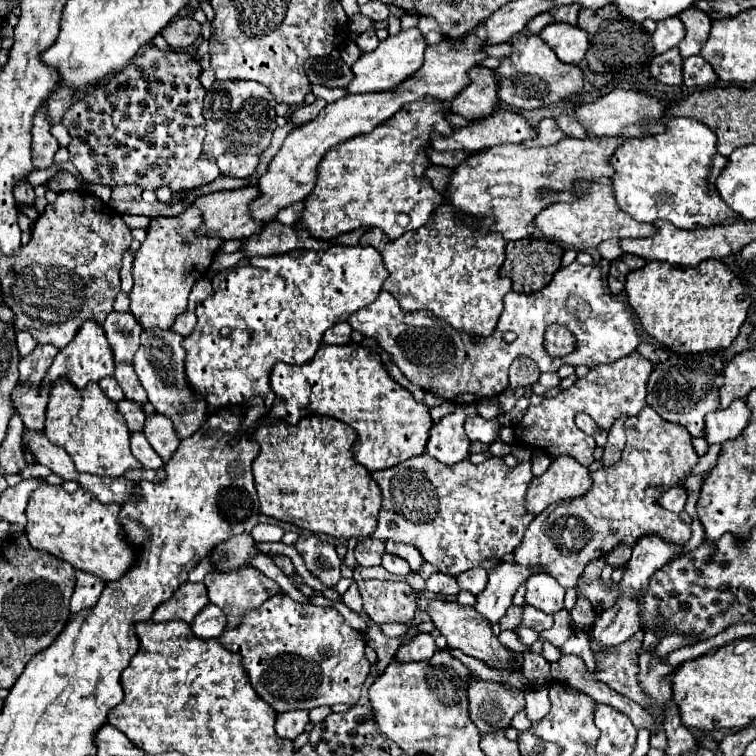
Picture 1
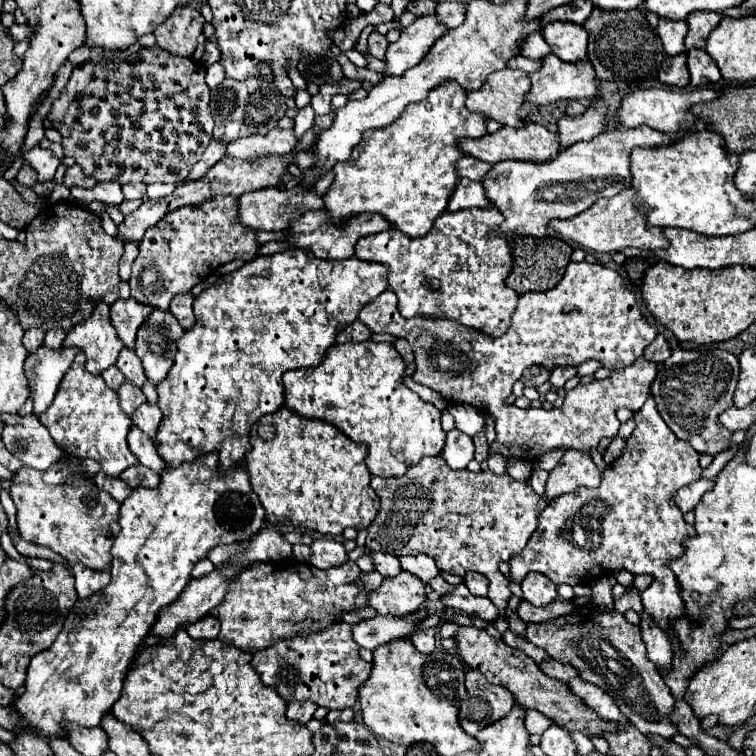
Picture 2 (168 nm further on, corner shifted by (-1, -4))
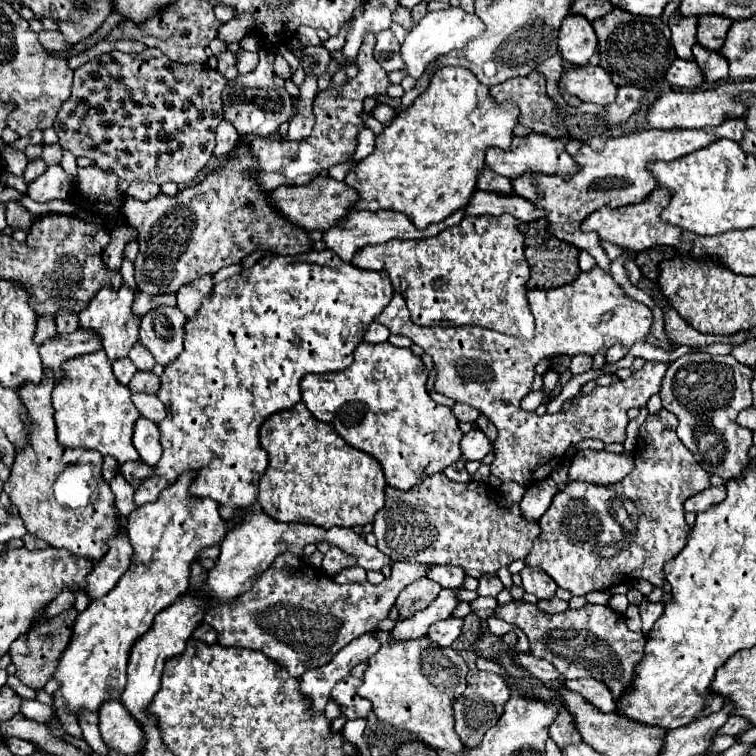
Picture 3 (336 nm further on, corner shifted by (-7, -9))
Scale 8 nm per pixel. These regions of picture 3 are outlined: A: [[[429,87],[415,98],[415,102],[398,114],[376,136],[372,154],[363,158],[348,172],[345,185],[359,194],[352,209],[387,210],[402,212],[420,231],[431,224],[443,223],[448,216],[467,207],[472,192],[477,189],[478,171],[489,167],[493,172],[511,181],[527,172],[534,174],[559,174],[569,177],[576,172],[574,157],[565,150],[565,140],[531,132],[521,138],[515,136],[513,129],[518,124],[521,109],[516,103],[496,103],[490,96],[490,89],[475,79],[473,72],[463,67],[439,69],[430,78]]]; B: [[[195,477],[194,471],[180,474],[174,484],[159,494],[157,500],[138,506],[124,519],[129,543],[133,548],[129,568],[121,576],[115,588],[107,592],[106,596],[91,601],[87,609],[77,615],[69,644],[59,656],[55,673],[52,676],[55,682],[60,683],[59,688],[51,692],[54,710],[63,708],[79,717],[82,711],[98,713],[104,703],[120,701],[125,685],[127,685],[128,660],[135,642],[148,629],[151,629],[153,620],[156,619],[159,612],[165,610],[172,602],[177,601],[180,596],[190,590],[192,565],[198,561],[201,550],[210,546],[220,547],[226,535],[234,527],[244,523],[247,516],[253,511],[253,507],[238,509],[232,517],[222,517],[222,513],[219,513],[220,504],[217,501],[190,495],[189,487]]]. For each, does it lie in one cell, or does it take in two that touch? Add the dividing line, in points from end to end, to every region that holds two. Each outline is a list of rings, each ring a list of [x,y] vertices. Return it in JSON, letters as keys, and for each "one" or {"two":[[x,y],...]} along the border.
{"A":{"two":[[514,135],[506,149],[490,147],[485,152],[484,163],[486,166]]},"B":"one"}

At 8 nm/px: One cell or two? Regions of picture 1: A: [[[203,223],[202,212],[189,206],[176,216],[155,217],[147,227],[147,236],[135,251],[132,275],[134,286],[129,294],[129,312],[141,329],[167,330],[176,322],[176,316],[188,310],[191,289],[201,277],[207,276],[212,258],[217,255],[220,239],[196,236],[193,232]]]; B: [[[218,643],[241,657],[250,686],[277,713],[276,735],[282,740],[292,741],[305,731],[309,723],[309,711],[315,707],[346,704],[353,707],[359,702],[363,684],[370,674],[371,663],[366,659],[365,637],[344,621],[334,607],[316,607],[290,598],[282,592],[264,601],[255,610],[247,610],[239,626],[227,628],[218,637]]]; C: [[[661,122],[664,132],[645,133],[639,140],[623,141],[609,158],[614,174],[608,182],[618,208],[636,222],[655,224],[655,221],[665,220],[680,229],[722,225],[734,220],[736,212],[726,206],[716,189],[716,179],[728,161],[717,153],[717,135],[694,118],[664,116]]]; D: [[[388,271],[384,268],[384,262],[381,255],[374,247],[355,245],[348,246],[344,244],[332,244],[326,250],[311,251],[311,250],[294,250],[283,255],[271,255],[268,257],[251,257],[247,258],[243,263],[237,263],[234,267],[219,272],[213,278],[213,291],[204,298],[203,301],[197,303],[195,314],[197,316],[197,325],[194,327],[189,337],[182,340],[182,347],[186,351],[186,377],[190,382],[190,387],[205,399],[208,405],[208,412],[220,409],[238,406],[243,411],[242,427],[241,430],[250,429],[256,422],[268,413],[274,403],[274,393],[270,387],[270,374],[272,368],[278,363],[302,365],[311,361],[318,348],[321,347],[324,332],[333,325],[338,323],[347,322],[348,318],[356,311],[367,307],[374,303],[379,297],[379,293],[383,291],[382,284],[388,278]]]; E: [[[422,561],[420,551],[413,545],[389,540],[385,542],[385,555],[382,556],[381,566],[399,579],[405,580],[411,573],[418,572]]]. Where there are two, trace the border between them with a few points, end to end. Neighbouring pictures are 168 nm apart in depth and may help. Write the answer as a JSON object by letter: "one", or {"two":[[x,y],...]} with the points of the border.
{"A":"one","B":{"two":[[308,711],[292,709],[277,713]]},"C":"one","D":"one","E":{"two":[[385,553],[395,554],[403,558],[414,572]]}}

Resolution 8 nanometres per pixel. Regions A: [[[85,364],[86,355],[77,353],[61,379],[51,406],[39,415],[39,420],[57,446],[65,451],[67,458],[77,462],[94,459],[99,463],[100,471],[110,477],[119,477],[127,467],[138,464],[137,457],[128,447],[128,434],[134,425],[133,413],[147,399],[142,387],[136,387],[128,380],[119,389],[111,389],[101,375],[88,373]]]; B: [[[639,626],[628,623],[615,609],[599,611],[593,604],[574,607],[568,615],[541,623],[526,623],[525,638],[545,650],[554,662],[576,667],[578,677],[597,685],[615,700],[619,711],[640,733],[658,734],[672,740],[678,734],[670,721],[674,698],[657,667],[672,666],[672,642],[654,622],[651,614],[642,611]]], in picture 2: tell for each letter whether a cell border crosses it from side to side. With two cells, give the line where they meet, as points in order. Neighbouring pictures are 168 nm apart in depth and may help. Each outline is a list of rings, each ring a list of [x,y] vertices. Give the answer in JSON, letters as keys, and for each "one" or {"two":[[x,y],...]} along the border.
{"A":{"two":[[116,390],[121,408],[131,416]]},"B":{"two":[[638,626],[640,637],[644,642],[645,654],[656,667]]}}

